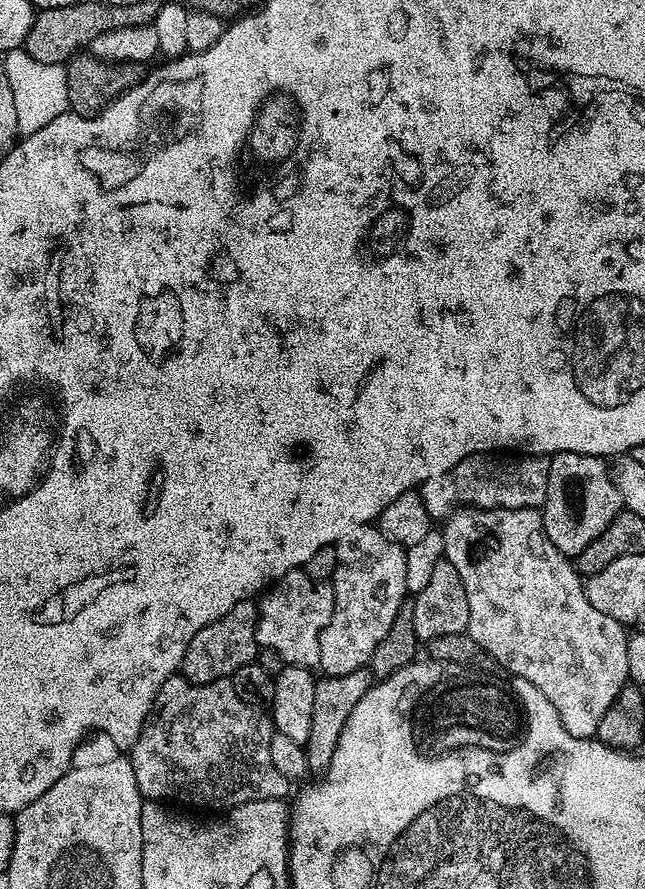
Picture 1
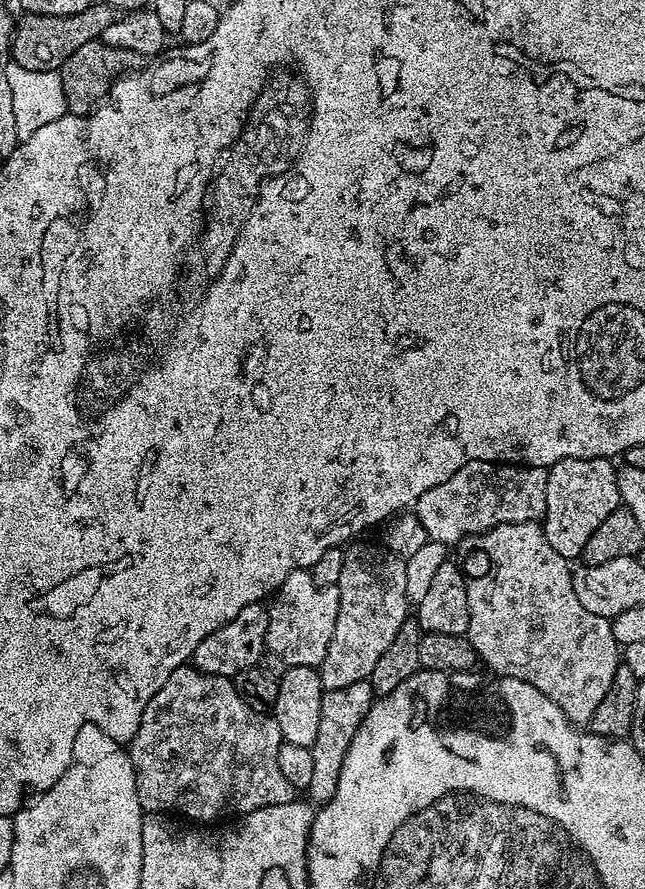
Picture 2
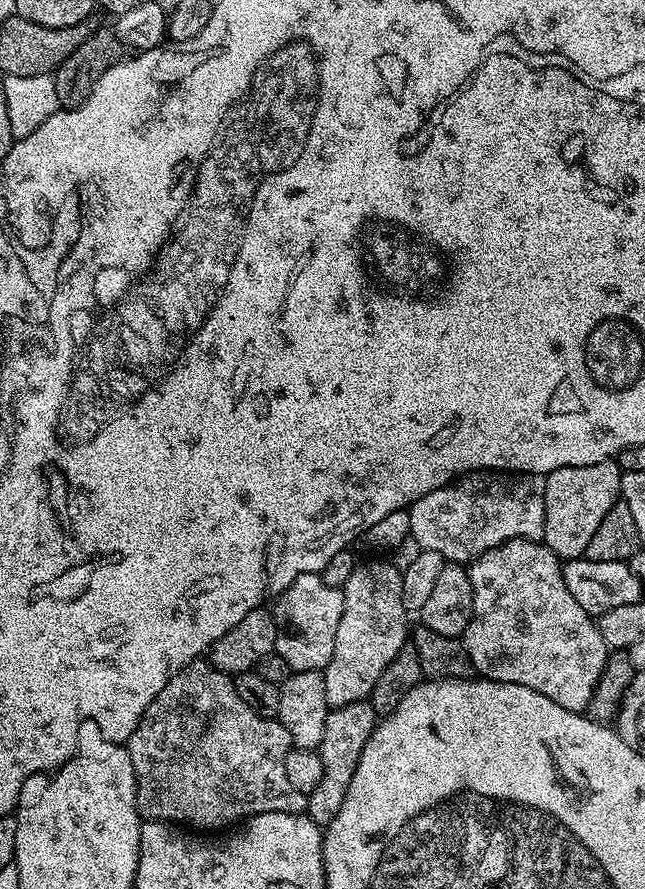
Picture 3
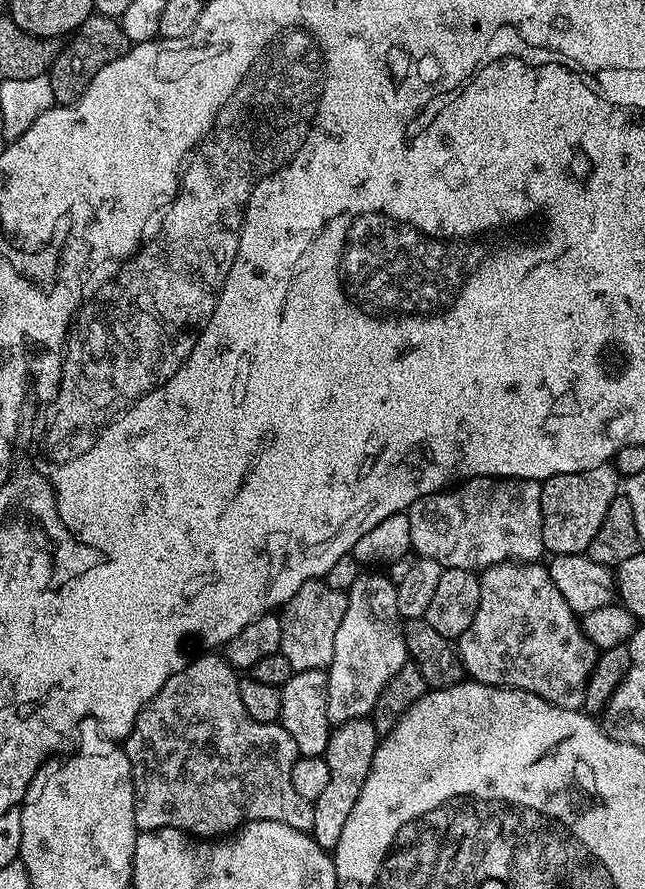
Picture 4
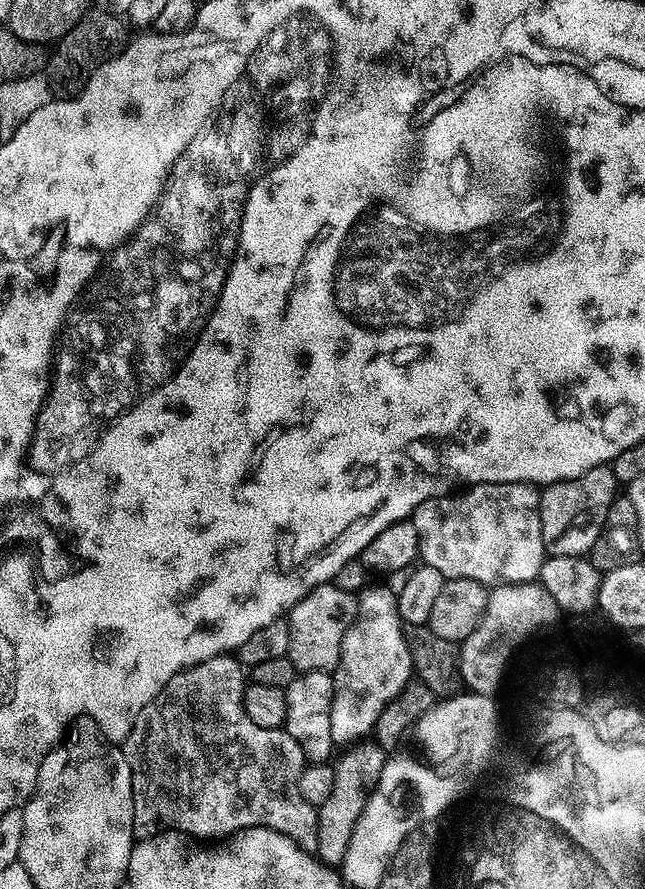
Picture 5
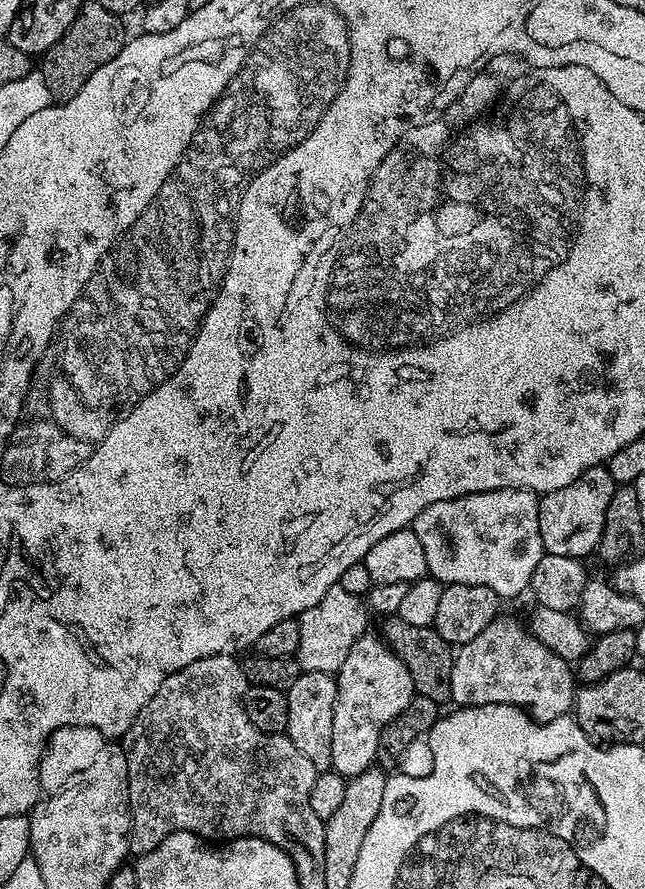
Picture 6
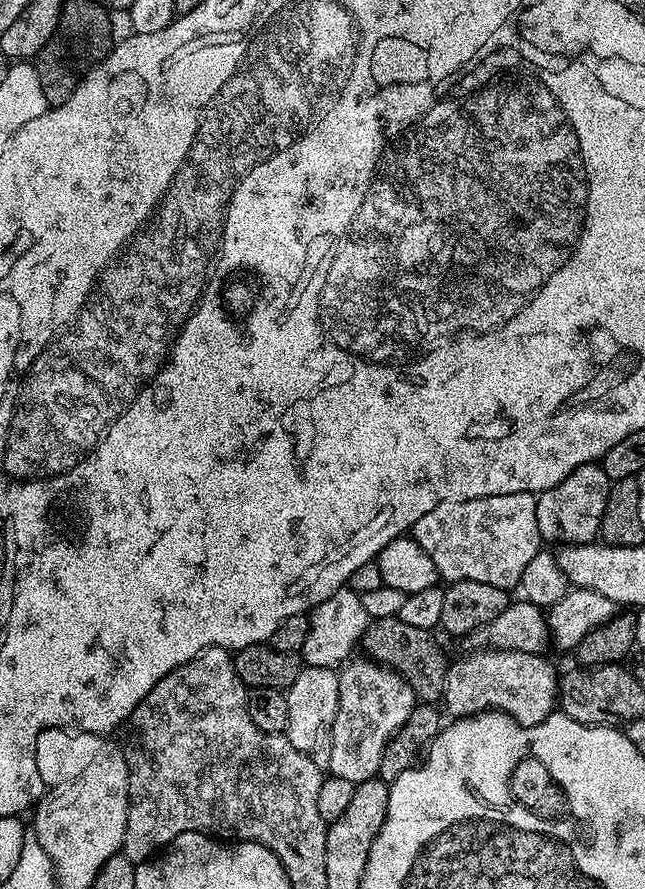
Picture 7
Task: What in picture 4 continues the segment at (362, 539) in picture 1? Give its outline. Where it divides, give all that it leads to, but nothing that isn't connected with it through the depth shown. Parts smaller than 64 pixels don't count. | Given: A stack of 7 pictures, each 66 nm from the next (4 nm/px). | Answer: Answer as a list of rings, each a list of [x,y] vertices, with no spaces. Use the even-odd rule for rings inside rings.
[[[372,570],[369,574],[361,574],[354,586],[350,586],[347,592],[348,601],[346,602],[346,614],[342,614],[342,626],[338,626],[338,634],[334,634],[334,658],[327,666],[328,673],[328,719],[333,722],[343,722],[345,720],[363,720],[371,717],[372,707],[378,702],[378,694],[382,694],[382,690],[386,688],[390,682],[390,678],[394,678],[394,674],[398,674],[398,670],[402,670],[404,664],[409,663],[410,657],[408,654],[408,647],[404,641],[404,620],[398,610],[398,594],[396,593],[396,585],[388,580],[387,575],[378,573],[379,571]]]

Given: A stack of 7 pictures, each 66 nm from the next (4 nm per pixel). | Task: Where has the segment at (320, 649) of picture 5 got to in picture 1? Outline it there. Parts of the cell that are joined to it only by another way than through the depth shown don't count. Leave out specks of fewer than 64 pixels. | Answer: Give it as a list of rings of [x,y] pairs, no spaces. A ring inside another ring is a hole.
[[[302,570],[287,572],[259,597],[258,626],[256,627],[256,642],[260,648],[269,648],[284,659],[285,665],[293,664],[299,668],[315,669],[320,663],[320,639],[322,630],[330,622],[334,614],[334,590],[331,583],[310,578]]]

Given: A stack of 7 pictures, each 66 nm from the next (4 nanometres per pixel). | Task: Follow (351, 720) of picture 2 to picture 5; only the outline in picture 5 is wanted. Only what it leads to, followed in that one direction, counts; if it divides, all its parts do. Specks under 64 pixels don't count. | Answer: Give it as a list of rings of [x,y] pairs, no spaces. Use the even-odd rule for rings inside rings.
[[[360,742],[349,747],[348,752],[334,764],[334,790],[330,790],[330,798],[318,806],[316,813],[316,847],[315,855],[321,864],[340,866],[344,863],[346,846],[350,842],[350,834],[362,814],[368,794],[380,776],[382,752],[375,743]]]

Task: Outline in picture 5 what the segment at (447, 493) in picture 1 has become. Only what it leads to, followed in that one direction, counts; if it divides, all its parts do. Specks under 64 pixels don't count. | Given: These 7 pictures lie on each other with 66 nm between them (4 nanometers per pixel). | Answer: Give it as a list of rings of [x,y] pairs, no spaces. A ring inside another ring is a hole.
[[[474,484],[447,496],[435,496],[422,502],[414,509],[410,519],[418,534],[419,559],[451,580],[474,578],[485,586],[501,582],[525,584],[539,575],[546,559],[540,525],[540,492],[534,484]]]

